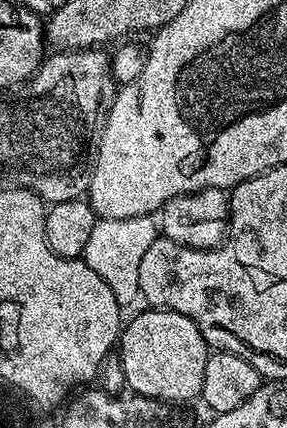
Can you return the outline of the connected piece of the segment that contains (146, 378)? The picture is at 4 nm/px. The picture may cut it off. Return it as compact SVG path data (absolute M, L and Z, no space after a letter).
M150 308L139 316L125 321L116 345L116 358L122 363L126 388L133 395L147 396L163 402L197 401L204 386L204 366L208 355L208 345L200 330L184 314L169 312L167 308Z

